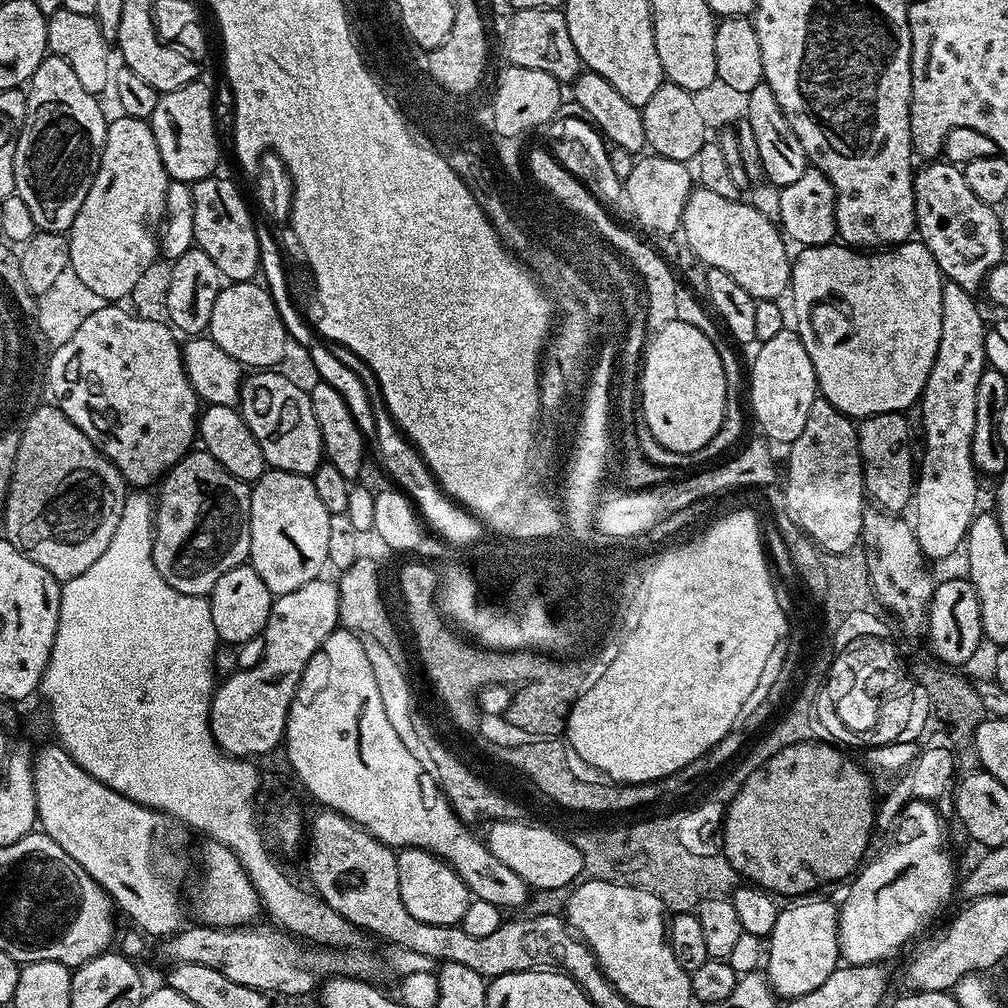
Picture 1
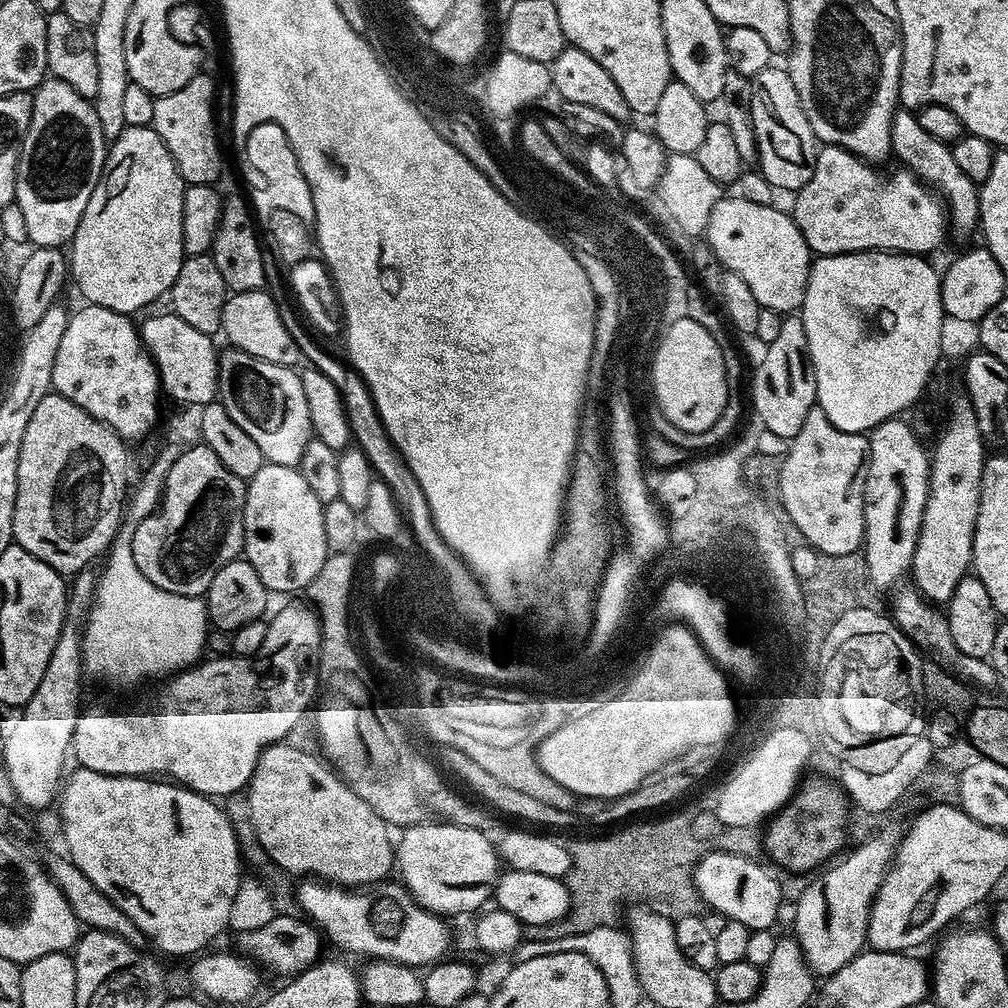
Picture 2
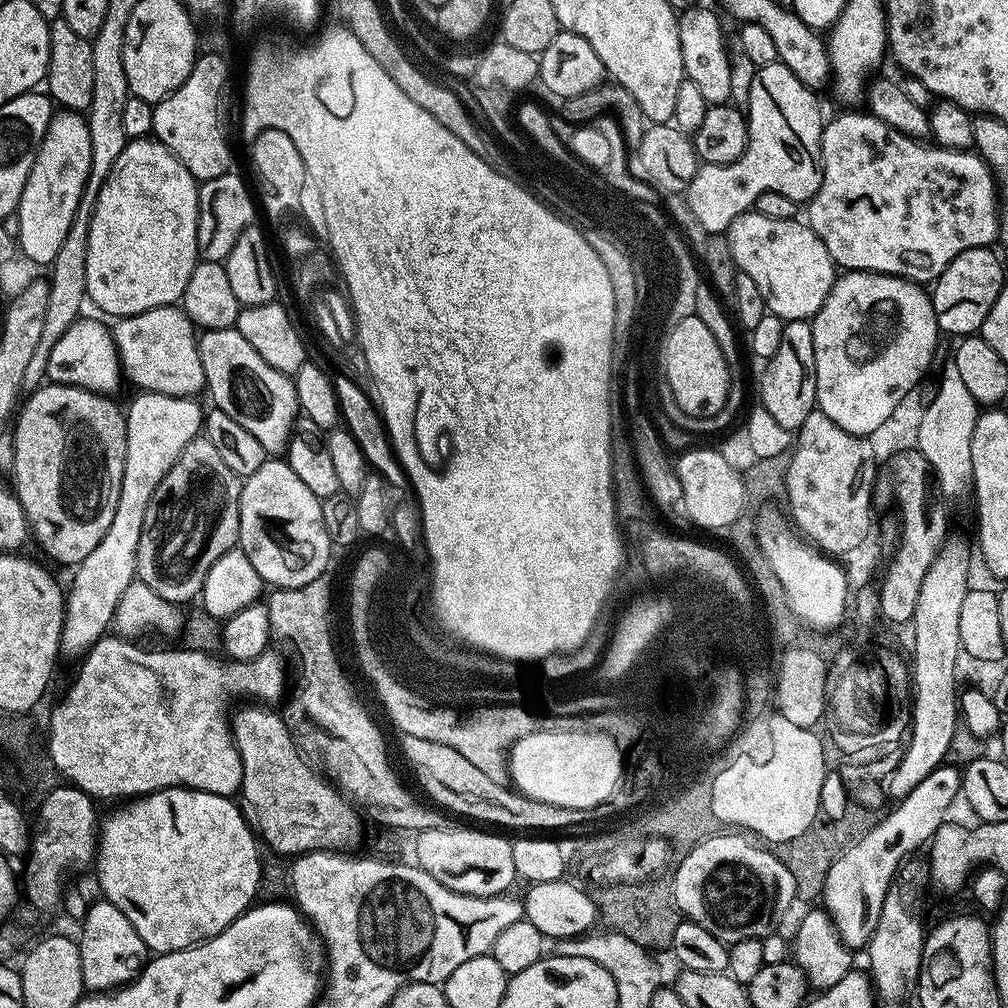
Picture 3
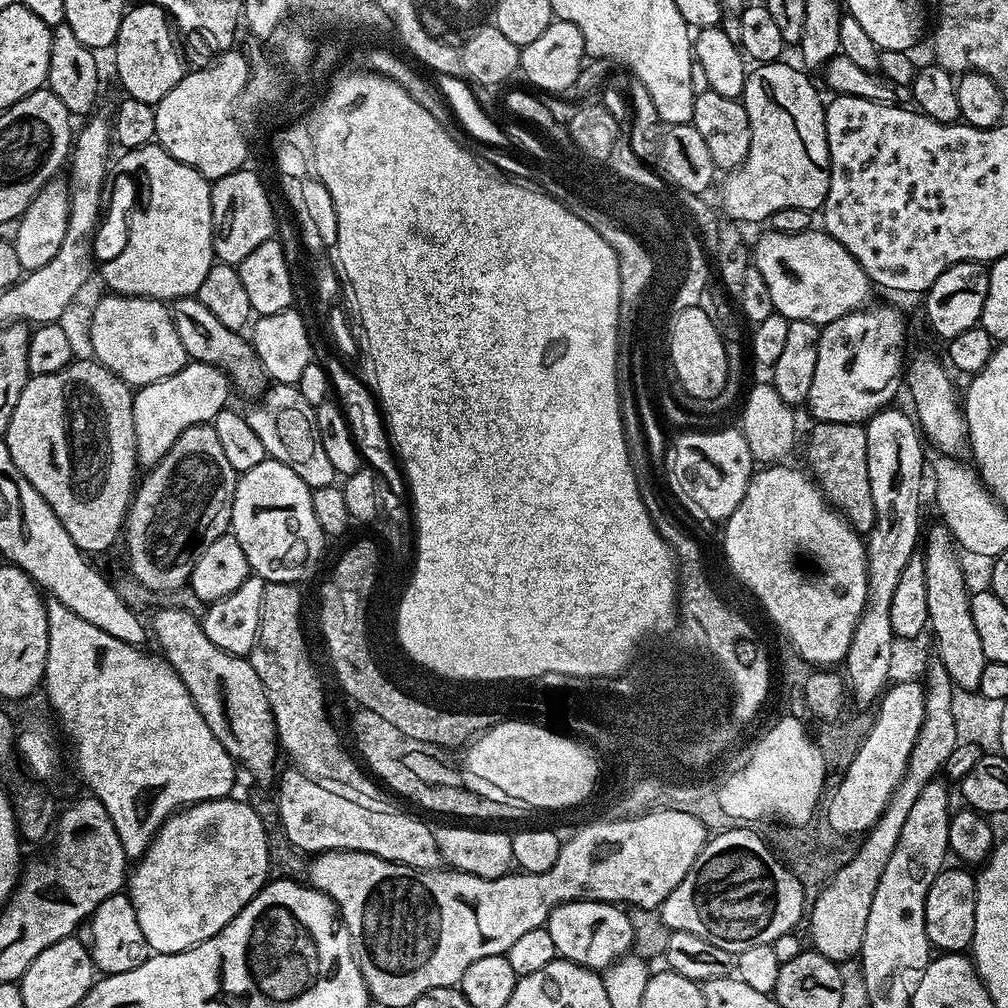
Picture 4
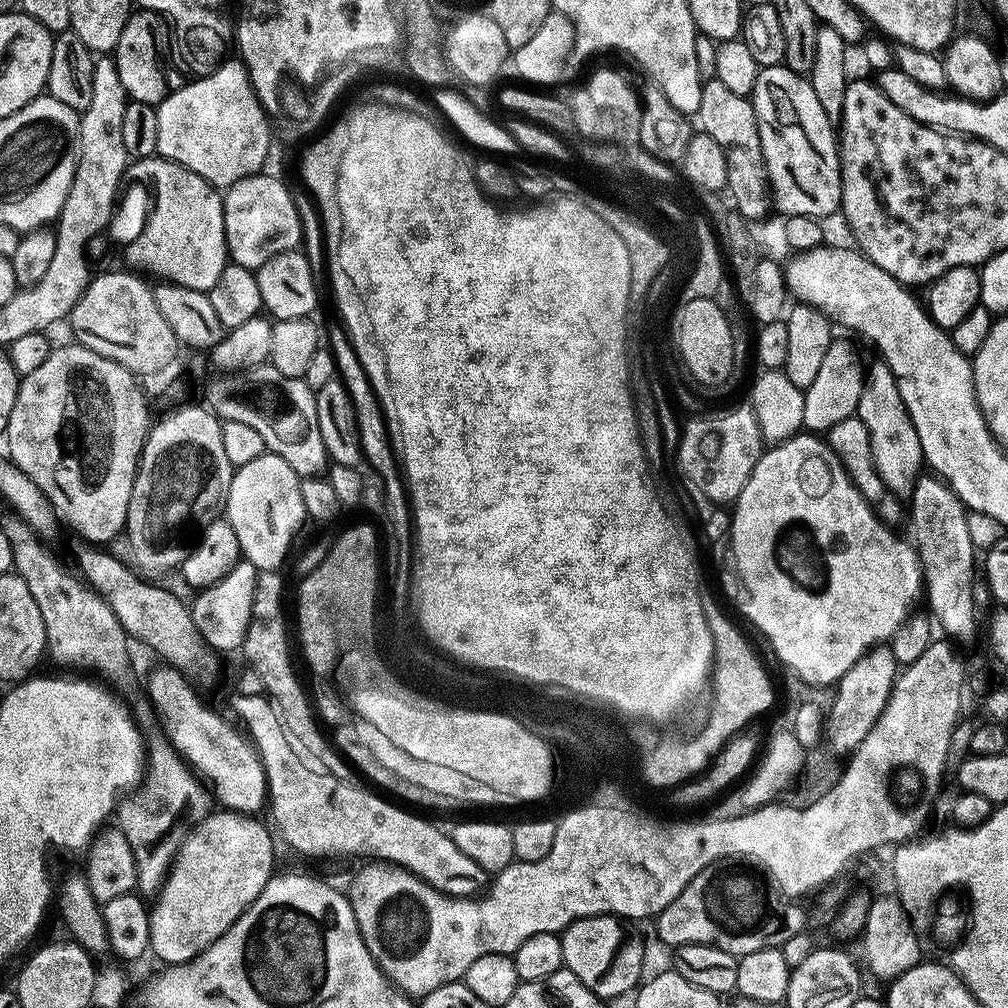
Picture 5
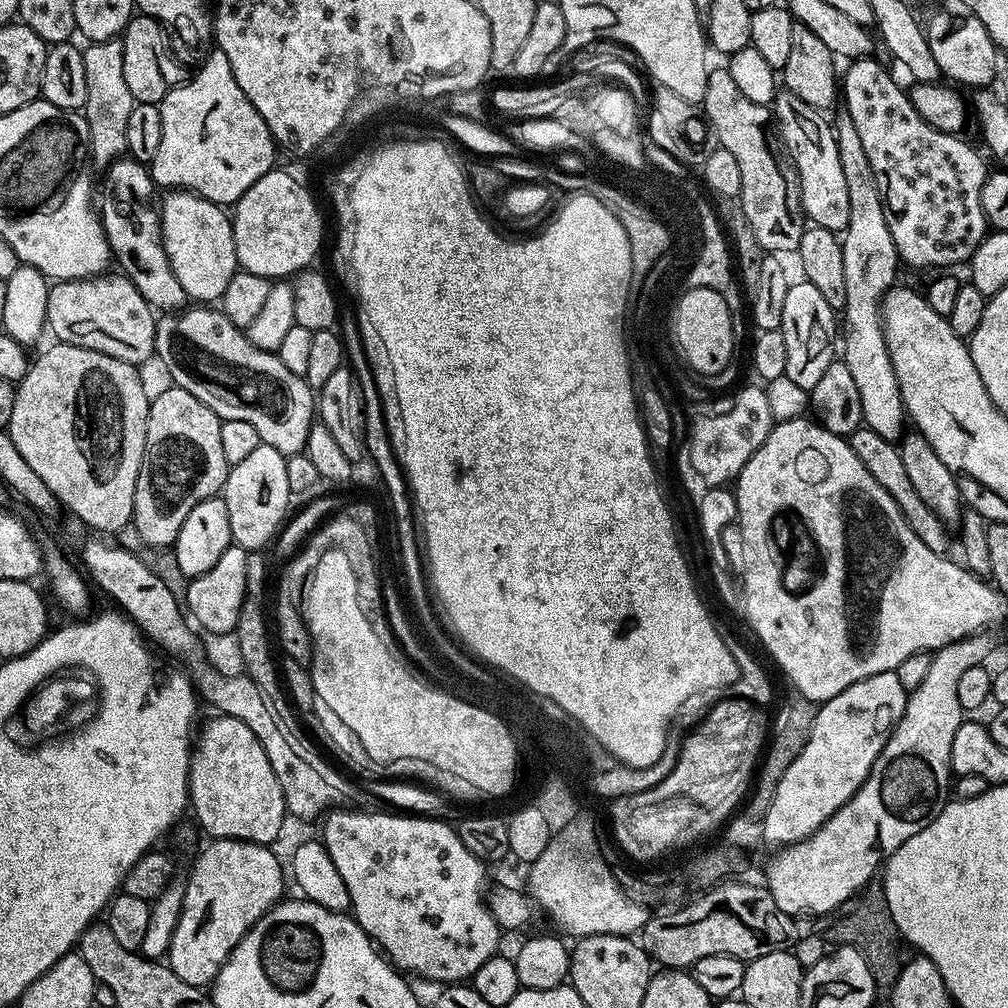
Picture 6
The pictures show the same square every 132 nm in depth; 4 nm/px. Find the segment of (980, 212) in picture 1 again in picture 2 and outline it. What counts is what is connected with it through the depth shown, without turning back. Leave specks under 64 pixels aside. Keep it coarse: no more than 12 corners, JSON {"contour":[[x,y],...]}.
{"contour":[[912,110],[896,111],[891,155],[943,200],[951,235],[980,227],[980,189]]}

